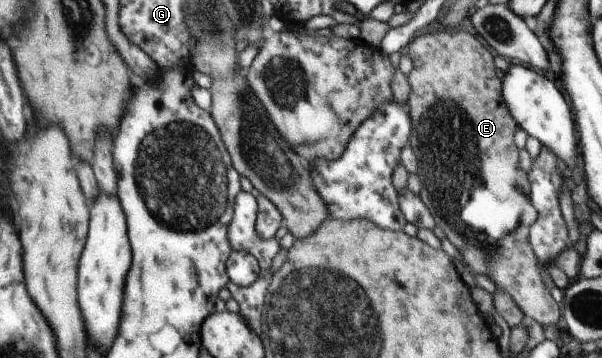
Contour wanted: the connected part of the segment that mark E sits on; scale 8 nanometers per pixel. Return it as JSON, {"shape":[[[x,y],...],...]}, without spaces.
{"shape":[[[434,25],[417,33],[407,46],[407,56],[413,64],[407,74],[411,88],[407,108],[412,122],[408,145],[417,158],[416,175],[423,184],[418,196],[469,270],[487,276],[494,290],[508,294],[524,316],[542,327],[561,323],[560,306],[542,283],[540,264],[529,245],[529,226],[536,220],[537,209],[529,199],[529,178],[518,165],[519,150],[512,142],[518,126],[512,120],[504,94],[500,94],[502,72],[494,68],[490,52],[460,27],[450,30]]]}

